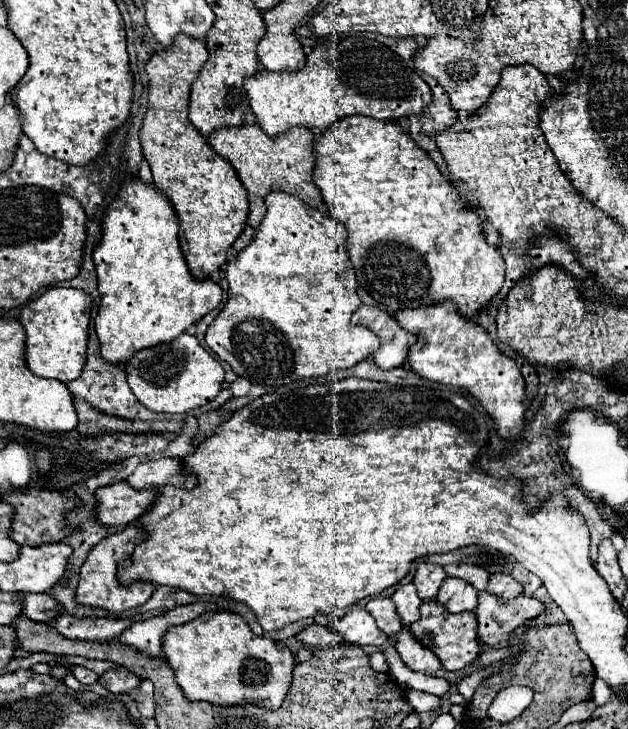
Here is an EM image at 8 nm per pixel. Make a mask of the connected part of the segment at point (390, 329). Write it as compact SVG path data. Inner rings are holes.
M360 305L352 315L352 323L364 325L372 333L376 333L382 347L378 353L372 355L372 359L380 369L386 369L386 371L400 367L408 357L410 345L416 343L414 333L408 333L406 329L402 329L388 311L382 311L378 307Z

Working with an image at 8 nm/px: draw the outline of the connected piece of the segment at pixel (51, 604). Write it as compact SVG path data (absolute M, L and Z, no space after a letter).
M20 593L20 595L24 601L24 617L28 617L32 621L50 623L52 619L56 619L60 615L60 605L52 595L48 595L48 593L34 593L34 595Z

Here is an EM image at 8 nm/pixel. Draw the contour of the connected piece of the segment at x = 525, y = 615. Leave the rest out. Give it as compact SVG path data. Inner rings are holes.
M482 591L478 595L478 637L482 645L496 647L502 641L510 641L512 631L528 621L532 621L536 615L544 611L544 605L528 595L520 595L516 599L502 599L498 595L490 595L488 591Z

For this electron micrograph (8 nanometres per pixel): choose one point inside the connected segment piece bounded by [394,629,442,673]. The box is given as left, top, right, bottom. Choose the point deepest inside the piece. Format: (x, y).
(418, 658)

